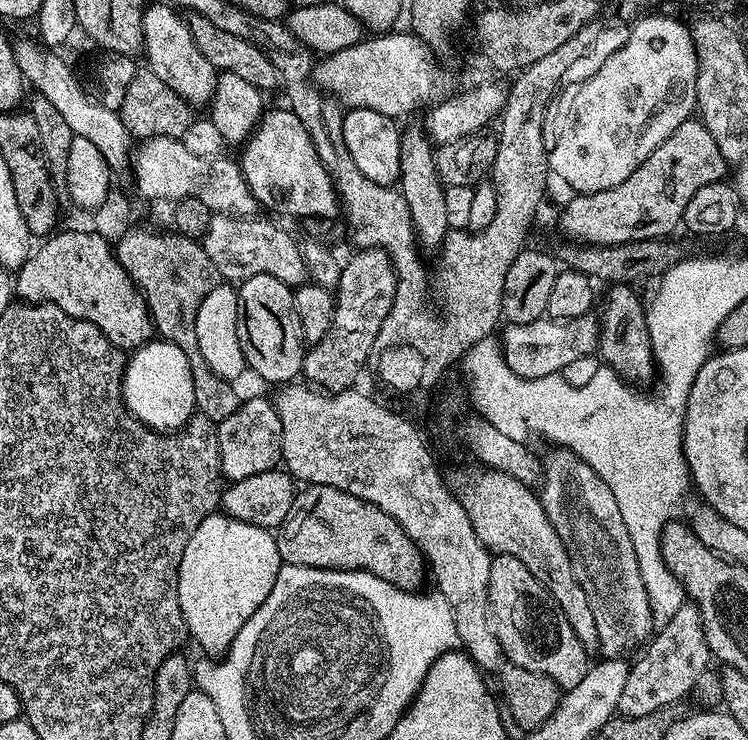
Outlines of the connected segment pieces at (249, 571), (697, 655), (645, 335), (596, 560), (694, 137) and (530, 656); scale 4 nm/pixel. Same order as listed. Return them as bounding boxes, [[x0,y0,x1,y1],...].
[[178,514,282,658],[618,602,710,718],[598,284,657,382],[538,446,650,654],[560,118,730,244],[488,554,590,690]]

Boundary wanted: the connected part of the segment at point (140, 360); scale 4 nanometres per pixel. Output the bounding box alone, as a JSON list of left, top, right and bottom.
[122,338,196,433]

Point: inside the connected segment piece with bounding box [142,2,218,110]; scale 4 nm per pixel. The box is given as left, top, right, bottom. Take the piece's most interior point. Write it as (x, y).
(169, 46)

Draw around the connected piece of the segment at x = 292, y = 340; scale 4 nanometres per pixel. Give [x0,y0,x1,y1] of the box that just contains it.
[238,274,306,386]

